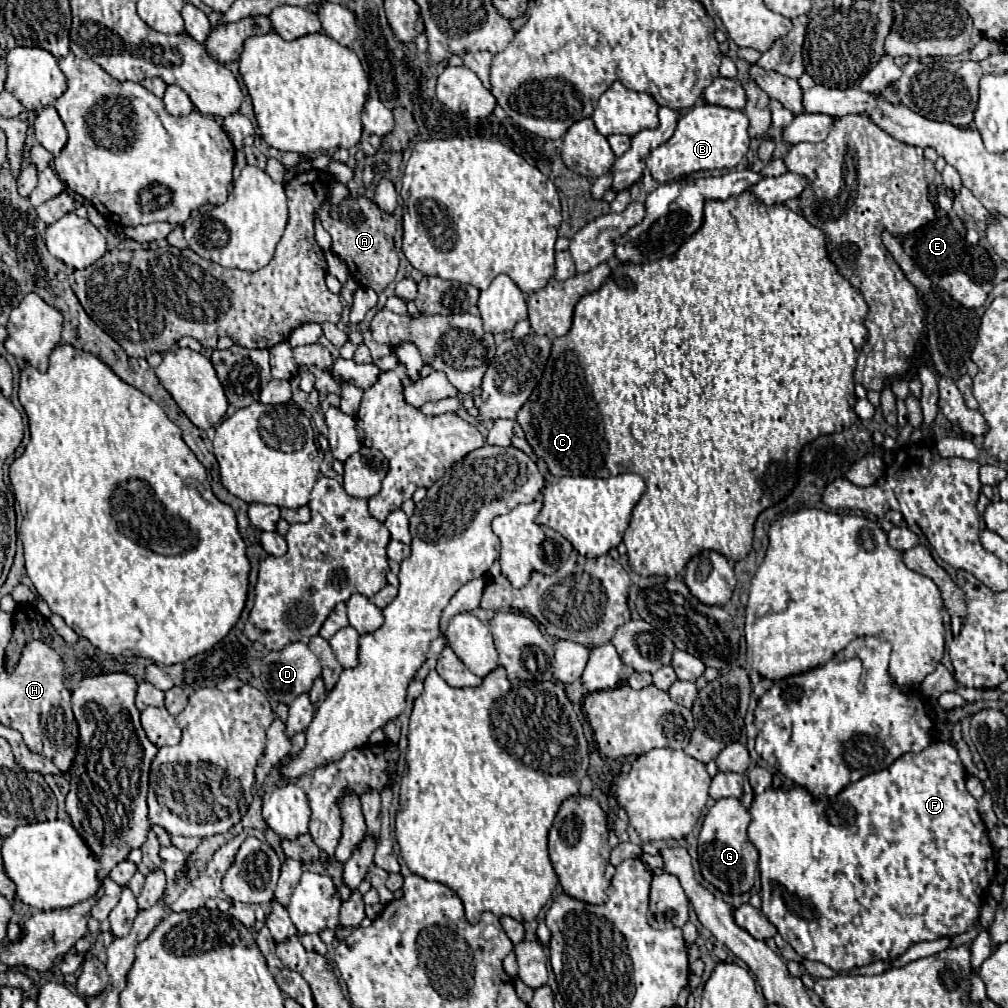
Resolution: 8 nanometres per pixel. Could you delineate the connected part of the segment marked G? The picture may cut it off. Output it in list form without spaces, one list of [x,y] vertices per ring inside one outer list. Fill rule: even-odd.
[[[738,798],[718,800],[704,816],[704,824],[702,824],[700,838],[698,838],[698,860],[700,860],[702,876],[724,894],[744,894],[754,884],[754,876],[758,870],[758,850],[748,840],[748,834],[746,834],[748,824],[750,824],[750,812],[746,810],[746,806]]]

